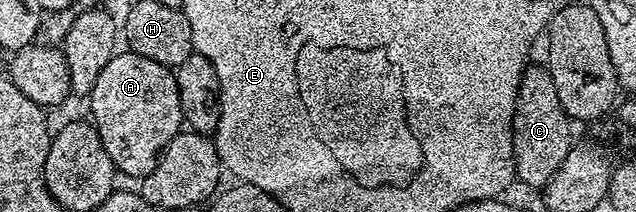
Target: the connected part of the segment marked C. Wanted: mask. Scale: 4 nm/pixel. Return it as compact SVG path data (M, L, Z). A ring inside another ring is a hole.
M540 66L527 67L522 74L517 92L516 106L513 108L513 158L515 177L532 188L543 189L567 158L572 139L571 119L563 110L556 86L549 71Z

